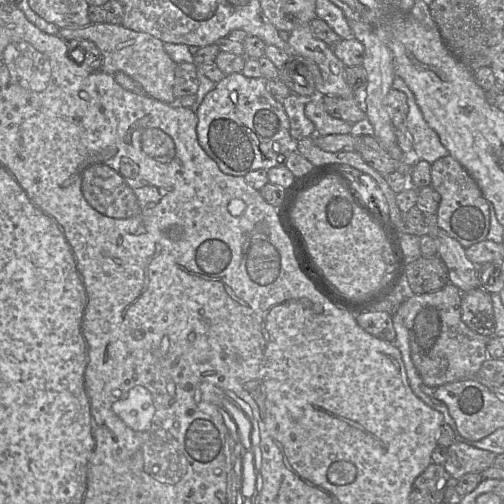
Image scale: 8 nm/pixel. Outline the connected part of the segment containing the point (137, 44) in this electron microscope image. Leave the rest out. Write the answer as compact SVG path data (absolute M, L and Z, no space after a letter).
M90 23L80 28L60 28L57 34L65 41L85 39L92 41L102 54L101 70L114 75L122 72L139 83L145 93L161 102L174 104L173 94L176 63L169 57L163 42L146 32L137 32L125 28L121 24Z

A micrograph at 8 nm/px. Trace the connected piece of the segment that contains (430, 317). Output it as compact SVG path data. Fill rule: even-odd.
M451 283L434 292L408 297L404 325L409 335L412 362L423 382L431 388L462 380L473 380L484 361L489 358L487 344L490 337L476 333L462 321L462 292Z

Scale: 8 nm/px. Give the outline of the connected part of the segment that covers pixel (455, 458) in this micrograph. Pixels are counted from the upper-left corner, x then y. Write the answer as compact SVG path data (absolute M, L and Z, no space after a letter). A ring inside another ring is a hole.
M456 441L447 448L444 468L453 479L458 480L465 474L481 474L494 465L495 457L496 455L490 451Z

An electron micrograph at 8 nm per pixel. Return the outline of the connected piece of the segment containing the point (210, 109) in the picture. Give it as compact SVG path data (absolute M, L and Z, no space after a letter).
M241 72L227 75L207 93L196 111L199 144L225 174L244 177L253 170L267 171L276 166L285 166L290 153L297 150L297 141L289 132L287 114L282 103L276 101L269 92L267 82L264 77L246 77Z

